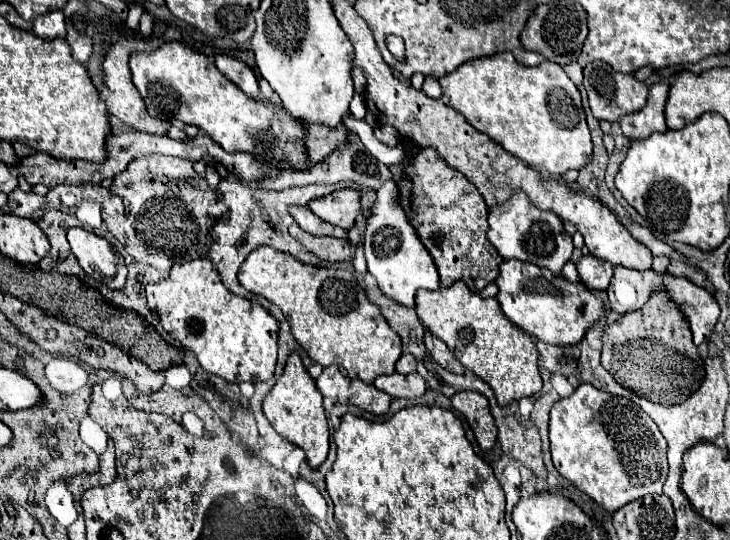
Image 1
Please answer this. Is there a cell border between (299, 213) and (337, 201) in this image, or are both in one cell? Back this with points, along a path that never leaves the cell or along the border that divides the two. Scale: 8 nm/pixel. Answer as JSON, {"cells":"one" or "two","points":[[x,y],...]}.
{"cells":"two","points":[[307,206],[320,220],[349,230]]}

